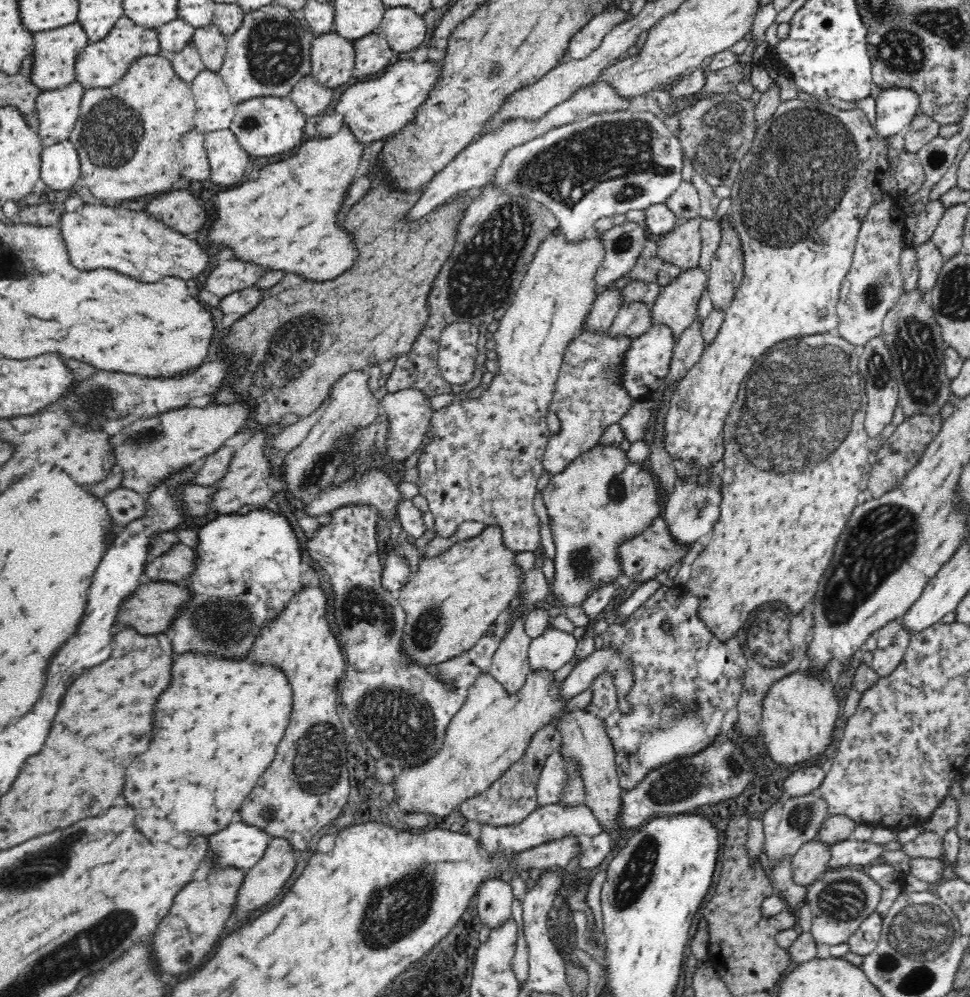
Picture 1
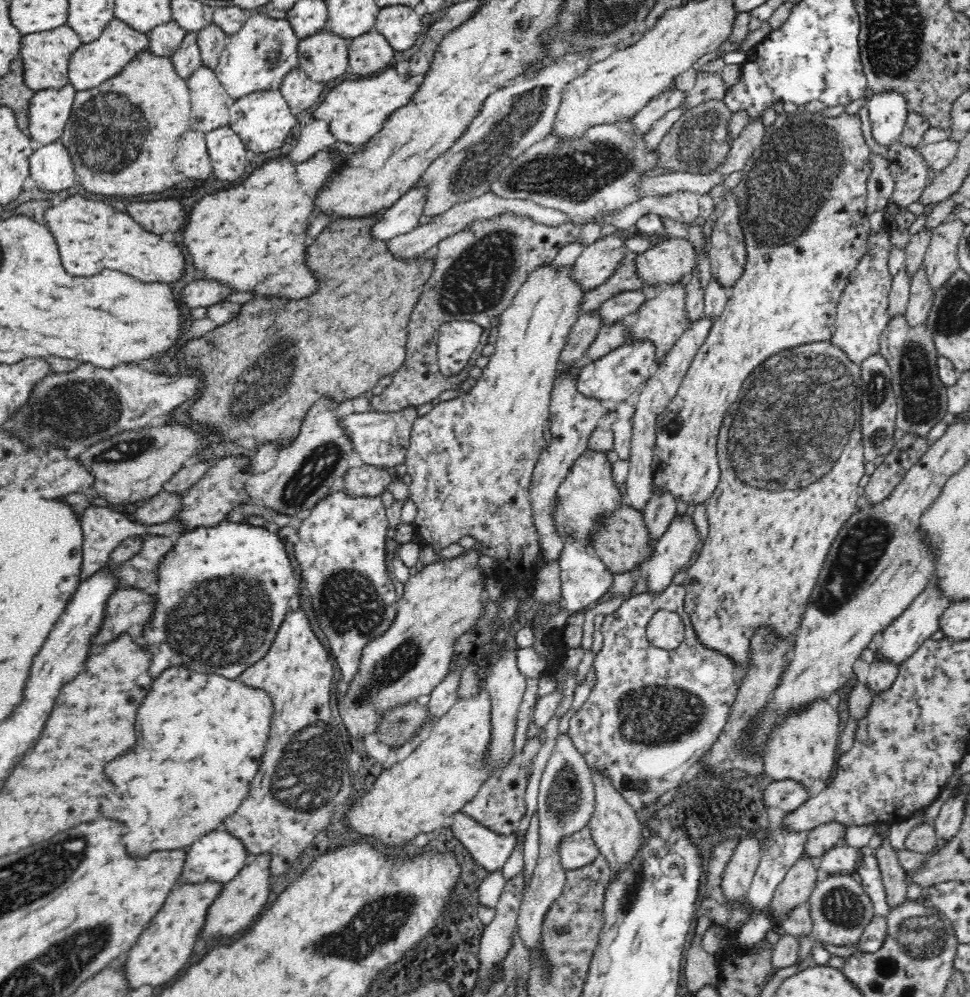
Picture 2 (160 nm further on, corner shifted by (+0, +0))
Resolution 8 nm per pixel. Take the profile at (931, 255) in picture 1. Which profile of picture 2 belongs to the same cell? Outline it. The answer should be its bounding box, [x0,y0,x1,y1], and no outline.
[905,266,932,327]

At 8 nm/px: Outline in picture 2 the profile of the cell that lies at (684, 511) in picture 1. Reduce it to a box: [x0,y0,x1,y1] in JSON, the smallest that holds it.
[644,516,699,595]

